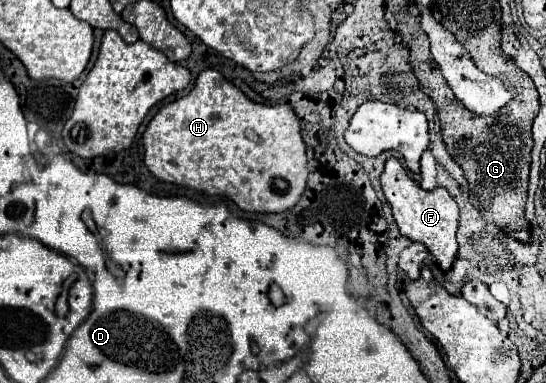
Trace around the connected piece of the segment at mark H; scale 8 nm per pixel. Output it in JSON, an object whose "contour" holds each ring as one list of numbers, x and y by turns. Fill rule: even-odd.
{"contour":[[214,68,202,70,186,96,158,110,146,126,142,142,146,150,144,164,158,180,230,198,246,212,286,212,298,204,306,188,306,144,294,110,288,104,266,106,252,102]]}

